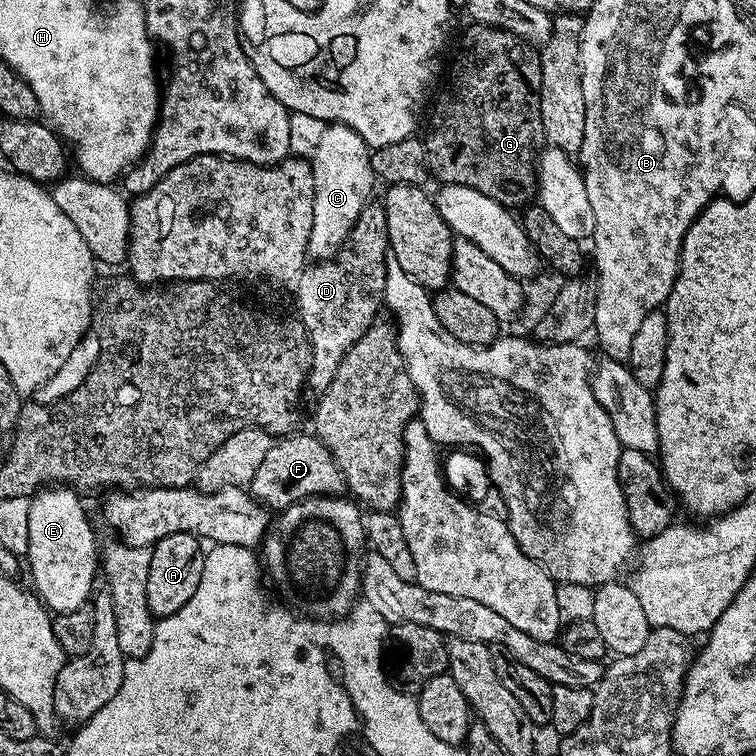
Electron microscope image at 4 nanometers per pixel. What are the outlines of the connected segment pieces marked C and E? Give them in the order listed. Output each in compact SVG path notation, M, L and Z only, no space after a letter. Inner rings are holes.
M345 124L325 125L308 161L314 181L314 225L310 230L308 256L319 262L336 255L358 214L371 199L376 179L371 164L371 149L356 131Z
M45 486L29 499L30 536L28 538L28 555L26 568L32 571L32 584L35 595L53 613L63 614L85 607L93 595L92 583L98 580L98 544L92 533L92 524L84 513L84 504L76 496L77 493L68 486Z

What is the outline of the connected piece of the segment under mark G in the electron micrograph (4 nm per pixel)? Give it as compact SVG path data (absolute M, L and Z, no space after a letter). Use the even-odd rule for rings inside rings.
M475 22L469 23L469 25L469 28L464 32L464 37L460 40L460 53L457 54L456 61L452 64L452 73L448 76L448 85L445 86L444 93L437 98L436 105L432 108L432 117L428 120L428 133L423 133L422 136L426 158L428 159L428 171L433 181L436 179L436 182L440 184L470 186L470 190L478 190L478 194L486 194L486 198L494 198L494 202L503 204L509 210L516 210L516 207L519 209L533 199L536 191L536 162L538 153L545 143L542 114L539 112L539 92L542 82L540 53L529 41L509 32L504 32L501 28L492 28L488 24Z

